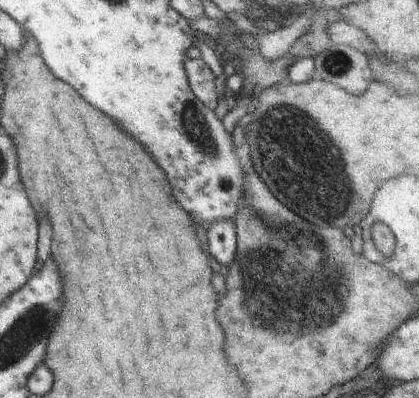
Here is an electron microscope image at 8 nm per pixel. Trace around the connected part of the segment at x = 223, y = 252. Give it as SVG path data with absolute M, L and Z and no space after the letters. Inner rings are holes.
M219 221L206 232L209 254L223 266L230 265L236 255L236 229L233 221Z

